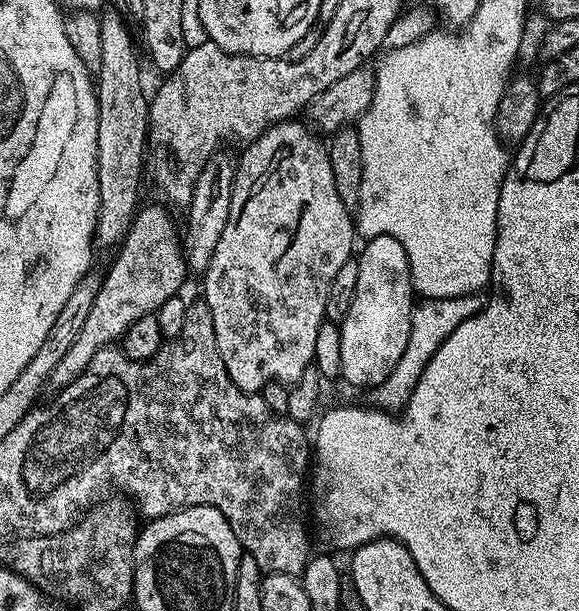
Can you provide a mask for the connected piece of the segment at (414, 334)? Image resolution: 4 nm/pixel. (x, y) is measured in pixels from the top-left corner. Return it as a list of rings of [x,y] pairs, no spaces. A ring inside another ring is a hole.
[[[480,293],[466,295],[465,297],[453,297],[452,299],[423,299],[416,302],[411,308],[411,332],[409,333],[409,345],[405,345],[405,353],[401,353],[401,361],[397,369],[374,392],[374,402],[383,409],[406,408],[407,399],[413,393],[425,365],[429,365],[429,357],[441,349],[441,341],[461,325],[469,317],[476,315],[486,307],[488,296]],[[399,407],[399,408],[395,408]]]

